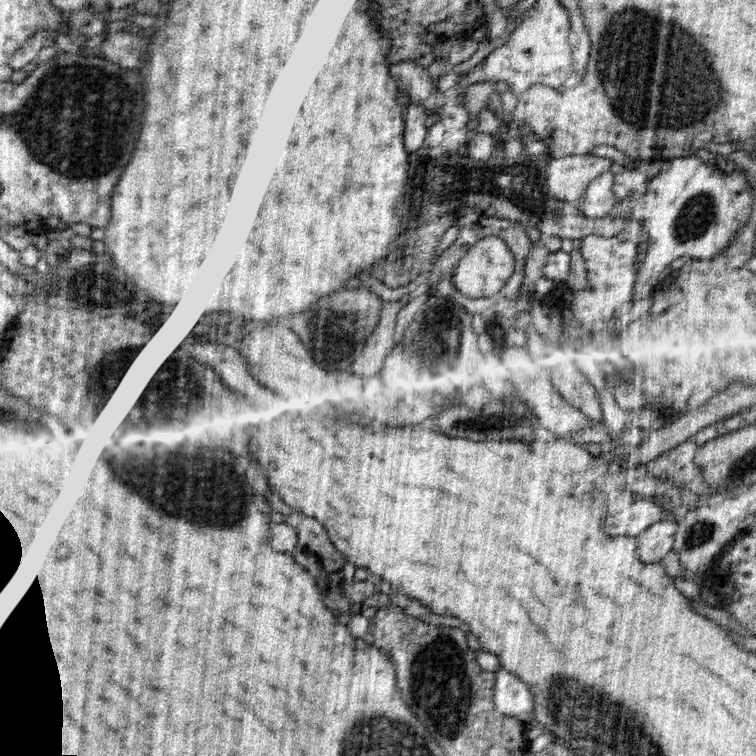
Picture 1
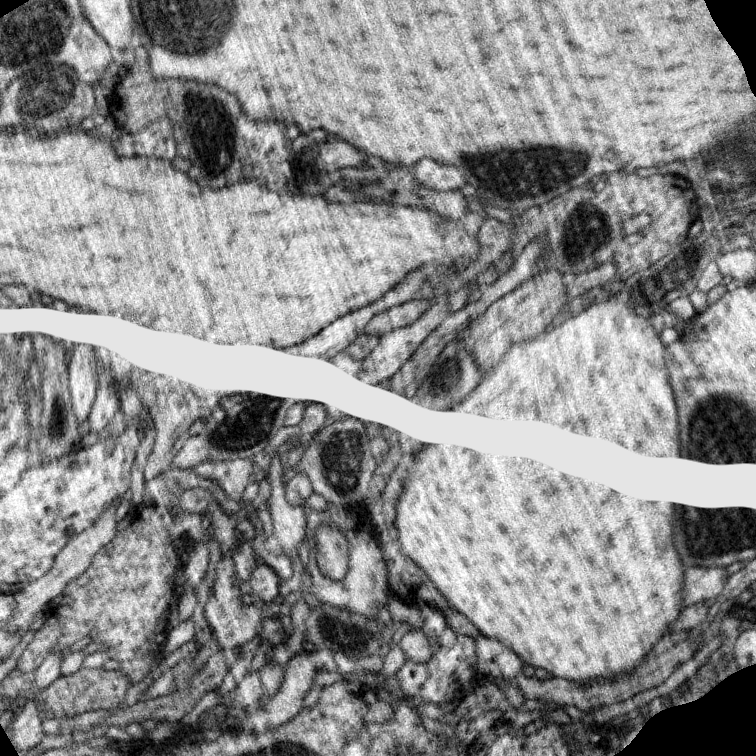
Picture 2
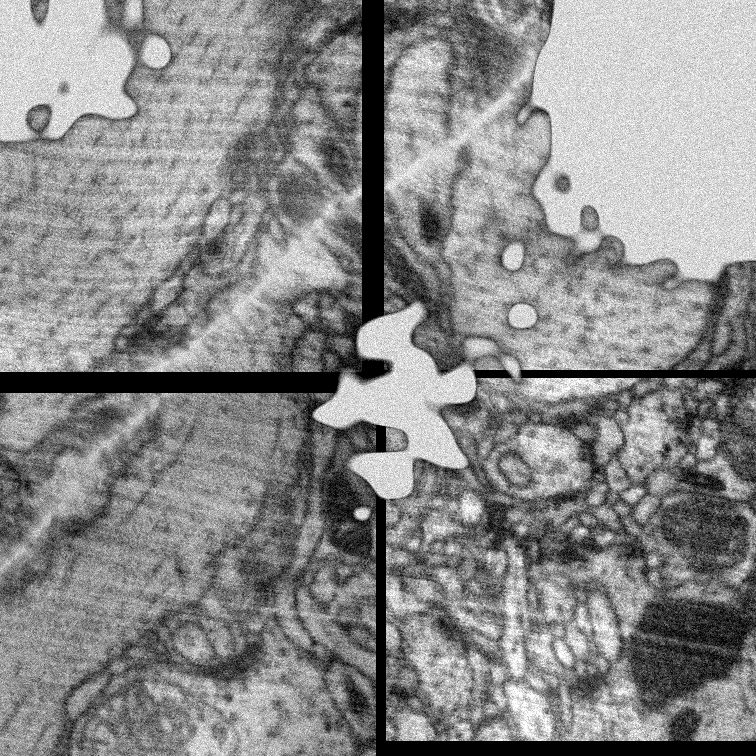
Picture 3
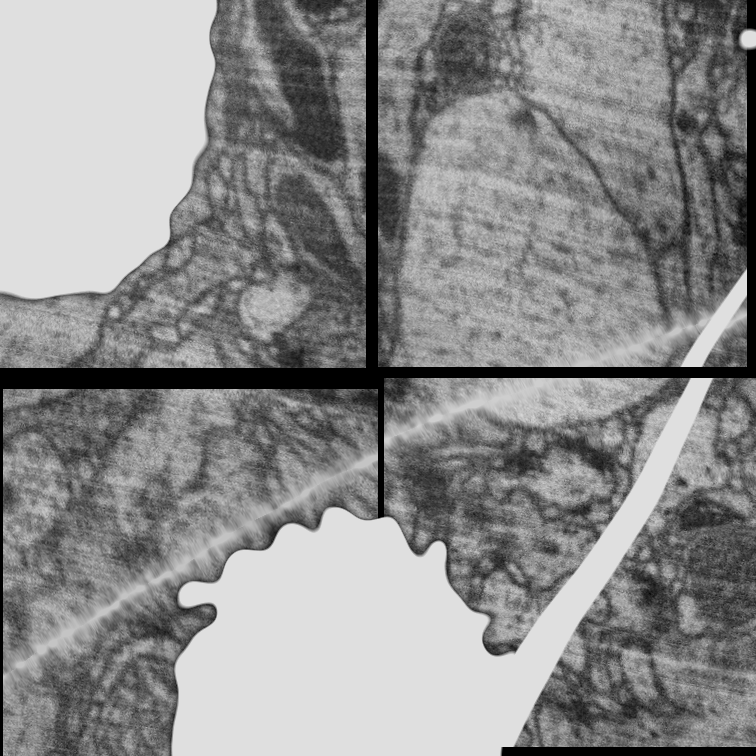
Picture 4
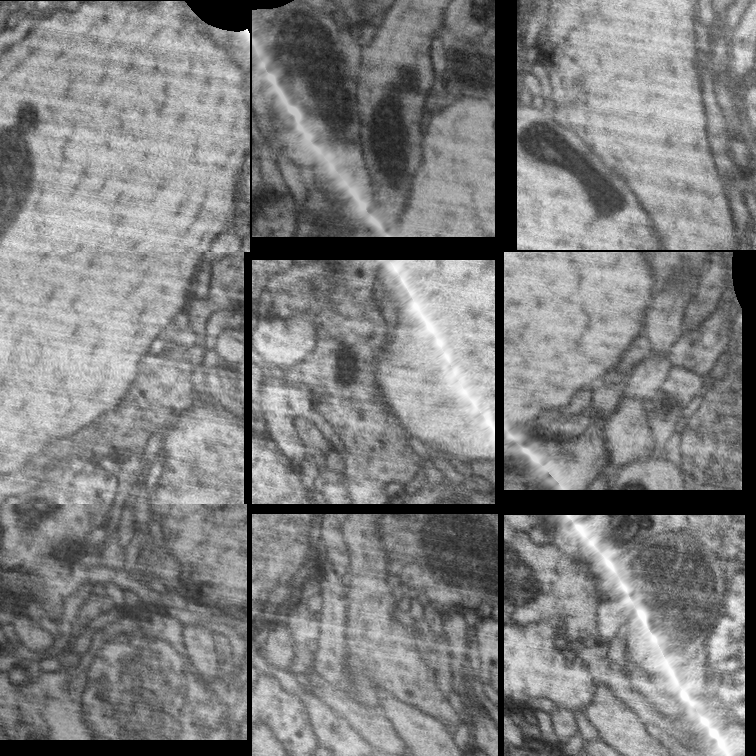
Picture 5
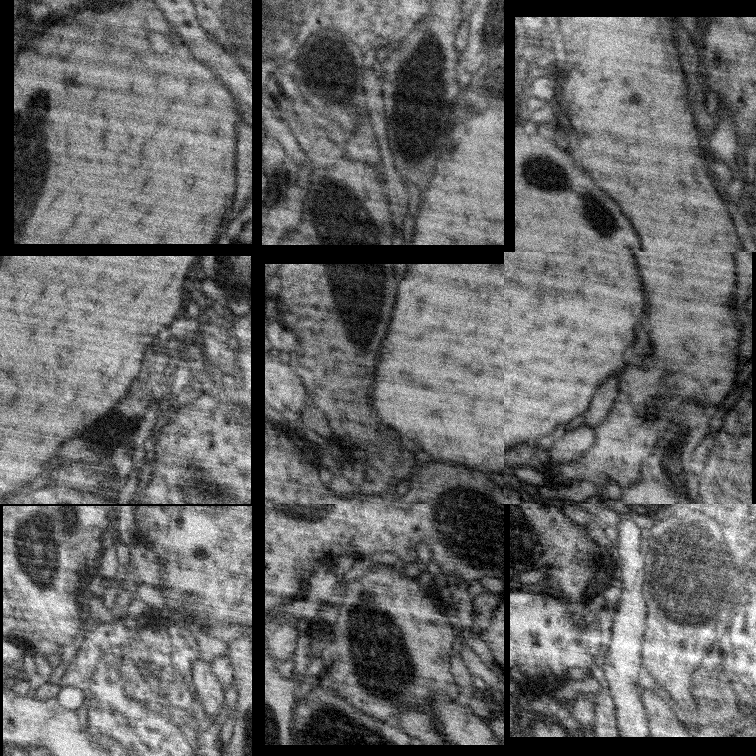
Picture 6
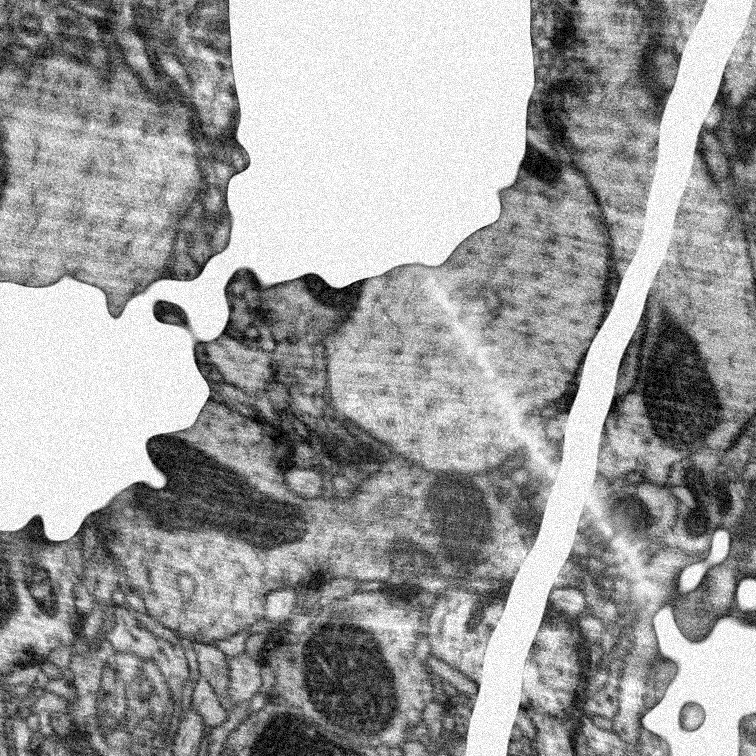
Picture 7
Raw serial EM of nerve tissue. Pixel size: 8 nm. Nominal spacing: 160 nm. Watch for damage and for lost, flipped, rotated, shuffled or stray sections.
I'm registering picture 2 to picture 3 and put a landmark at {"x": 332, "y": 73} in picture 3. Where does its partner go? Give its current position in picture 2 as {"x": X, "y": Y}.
{"x": 624, "y": 193}

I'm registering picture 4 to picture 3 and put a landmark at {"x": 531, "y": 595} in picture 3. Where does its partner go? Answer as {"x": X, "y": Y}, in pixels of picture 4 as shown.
{"x": 528, "y": 598}

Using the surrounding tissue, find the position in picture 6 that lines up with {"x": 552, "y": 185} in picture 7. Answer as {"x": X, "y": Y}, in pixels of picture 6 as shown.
{"x": 585, "y": 212}

